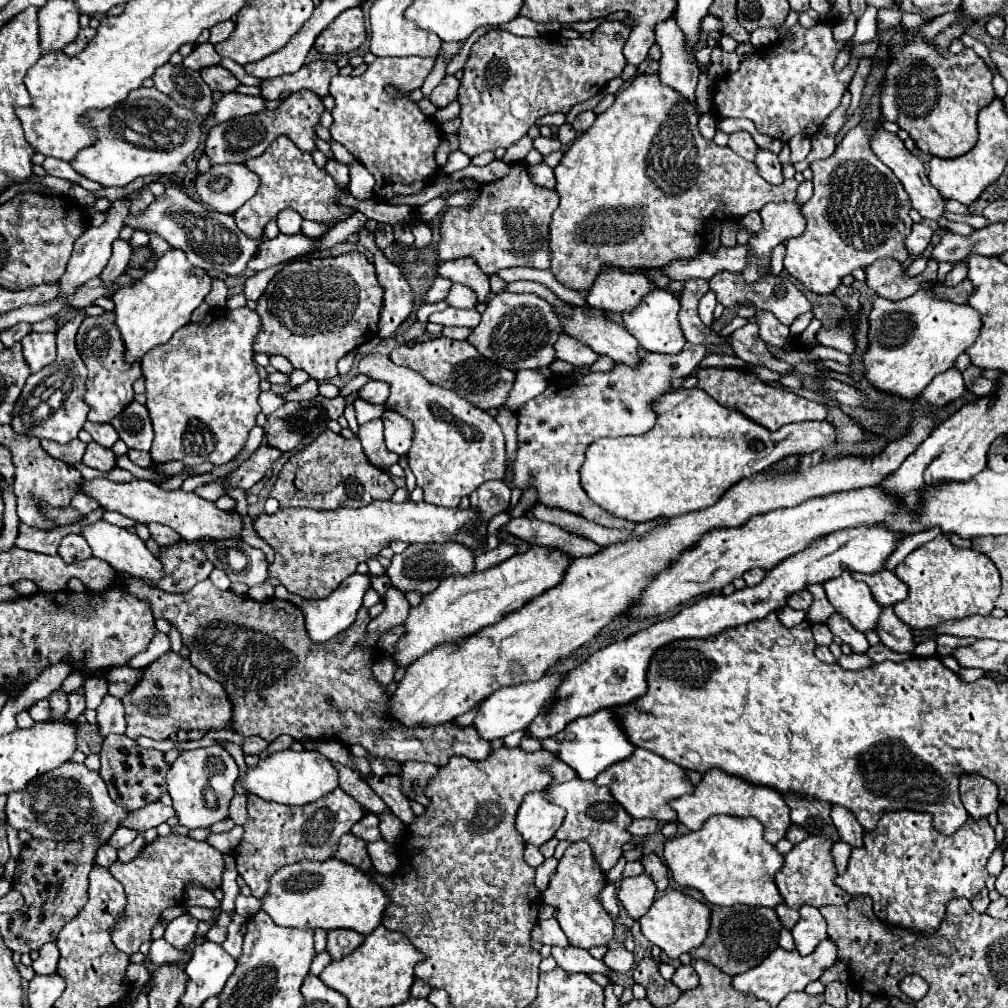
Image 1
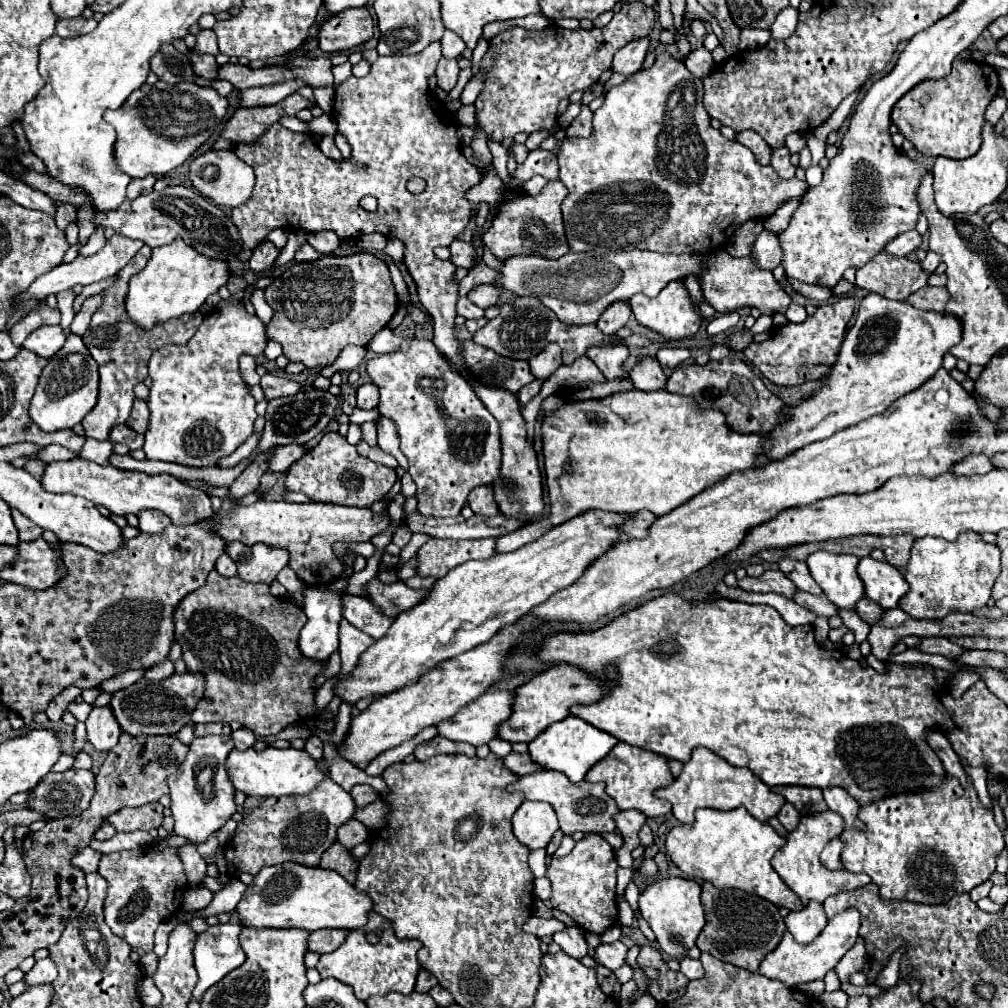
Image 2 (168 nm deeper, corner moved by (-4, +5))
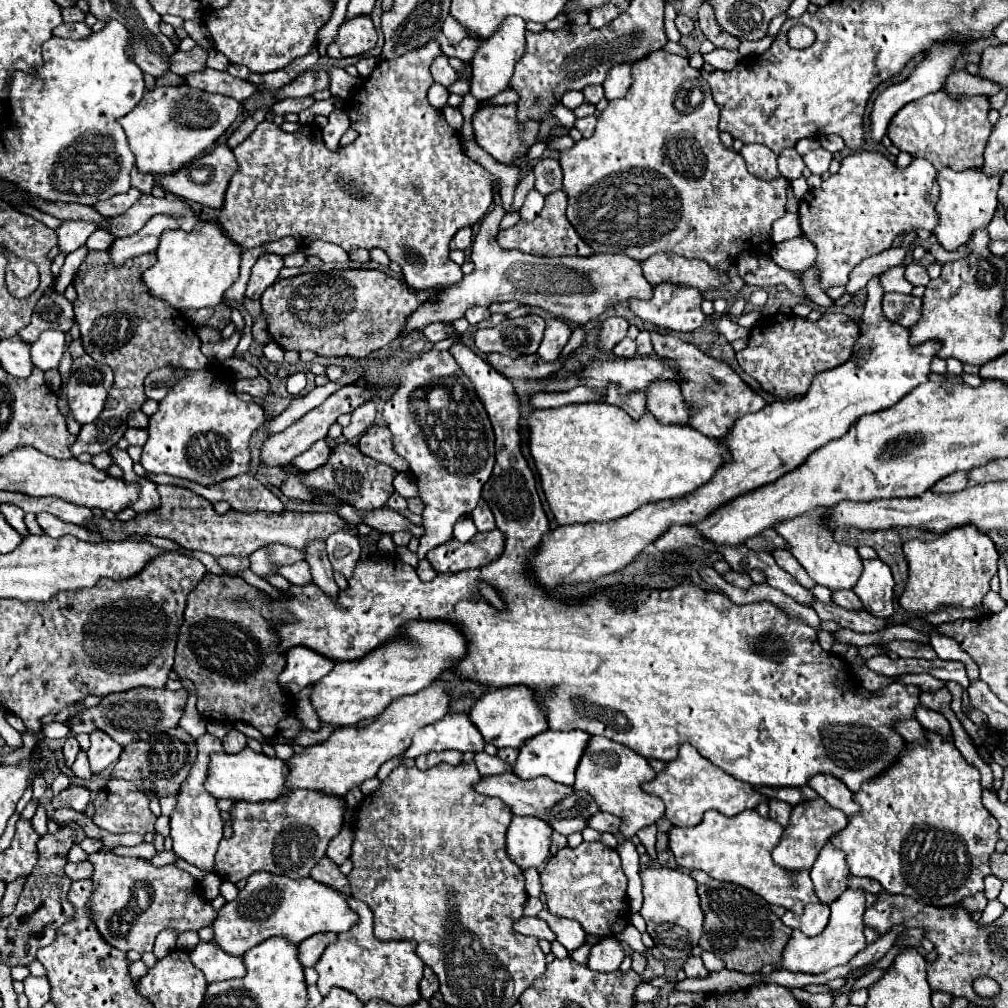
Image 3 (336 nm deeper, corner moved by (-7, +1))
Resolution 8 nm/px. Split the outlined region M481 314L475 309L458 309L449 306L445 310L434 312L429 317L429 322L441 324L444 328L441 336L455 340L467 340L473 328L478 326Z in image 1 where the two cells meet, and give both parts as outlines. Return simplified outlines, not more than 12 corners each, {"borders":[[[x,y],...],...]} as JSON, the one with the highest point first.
{"borders":[[[449,306],[434,312],[429,322],[443,327],[476,328],[481,314],[475,309]],[[444,327],[441,336],[467,340],[473,328]]]}

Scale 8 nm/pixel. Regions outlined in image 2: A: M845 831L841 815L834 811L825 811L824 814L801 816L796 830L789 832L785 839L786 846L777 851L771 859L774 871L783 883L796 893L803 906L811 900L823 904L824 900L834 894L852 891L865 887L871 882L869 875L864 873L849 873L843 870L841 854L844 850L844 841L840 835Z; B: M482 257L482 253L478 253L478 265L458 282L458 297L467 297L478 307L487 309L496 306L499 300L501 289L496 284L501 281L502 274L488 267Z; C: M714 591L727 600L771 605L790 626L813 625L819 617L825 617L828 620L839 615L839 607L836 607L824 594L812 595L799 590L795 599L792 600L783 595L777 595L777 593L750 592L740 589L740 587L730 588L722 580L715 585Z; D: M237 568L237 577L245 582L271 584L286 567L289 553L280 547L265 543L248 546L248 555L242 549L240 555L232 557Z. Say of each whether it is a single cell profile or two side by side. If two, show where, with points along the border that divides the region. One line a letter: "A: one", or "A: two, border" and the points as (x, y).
A: two, border (838, 838), (836, 836), (821, 851), (819, 858), (826, 867), (842, 870)
B: two, border (495, 284), (480, 283), (474, 286), (467, 293), (467, 296)
C: two, border (793, 600), (810, 610), (817, 617)
D: one

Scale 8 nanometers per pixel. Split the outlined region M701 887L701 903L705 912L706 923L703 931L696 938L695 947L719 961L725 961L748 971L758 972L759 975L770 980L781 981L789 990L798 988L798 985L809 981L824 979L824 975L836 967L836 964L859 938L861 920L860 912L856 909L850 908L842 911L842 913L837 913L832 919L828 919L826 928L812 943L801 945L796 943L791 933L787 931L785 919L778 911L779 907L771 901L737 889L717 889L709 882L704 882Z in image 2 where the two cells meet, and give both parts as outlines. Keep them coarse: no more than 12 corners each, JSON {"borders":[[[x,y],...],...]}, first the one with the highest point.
{"borders":[[[704,882],[695,947],[757,972],[787,931],[776,904]],[[860,912],[828,919],[808,945],[785,931],[757,972],[789,990],[822,980],[859,938]]]}

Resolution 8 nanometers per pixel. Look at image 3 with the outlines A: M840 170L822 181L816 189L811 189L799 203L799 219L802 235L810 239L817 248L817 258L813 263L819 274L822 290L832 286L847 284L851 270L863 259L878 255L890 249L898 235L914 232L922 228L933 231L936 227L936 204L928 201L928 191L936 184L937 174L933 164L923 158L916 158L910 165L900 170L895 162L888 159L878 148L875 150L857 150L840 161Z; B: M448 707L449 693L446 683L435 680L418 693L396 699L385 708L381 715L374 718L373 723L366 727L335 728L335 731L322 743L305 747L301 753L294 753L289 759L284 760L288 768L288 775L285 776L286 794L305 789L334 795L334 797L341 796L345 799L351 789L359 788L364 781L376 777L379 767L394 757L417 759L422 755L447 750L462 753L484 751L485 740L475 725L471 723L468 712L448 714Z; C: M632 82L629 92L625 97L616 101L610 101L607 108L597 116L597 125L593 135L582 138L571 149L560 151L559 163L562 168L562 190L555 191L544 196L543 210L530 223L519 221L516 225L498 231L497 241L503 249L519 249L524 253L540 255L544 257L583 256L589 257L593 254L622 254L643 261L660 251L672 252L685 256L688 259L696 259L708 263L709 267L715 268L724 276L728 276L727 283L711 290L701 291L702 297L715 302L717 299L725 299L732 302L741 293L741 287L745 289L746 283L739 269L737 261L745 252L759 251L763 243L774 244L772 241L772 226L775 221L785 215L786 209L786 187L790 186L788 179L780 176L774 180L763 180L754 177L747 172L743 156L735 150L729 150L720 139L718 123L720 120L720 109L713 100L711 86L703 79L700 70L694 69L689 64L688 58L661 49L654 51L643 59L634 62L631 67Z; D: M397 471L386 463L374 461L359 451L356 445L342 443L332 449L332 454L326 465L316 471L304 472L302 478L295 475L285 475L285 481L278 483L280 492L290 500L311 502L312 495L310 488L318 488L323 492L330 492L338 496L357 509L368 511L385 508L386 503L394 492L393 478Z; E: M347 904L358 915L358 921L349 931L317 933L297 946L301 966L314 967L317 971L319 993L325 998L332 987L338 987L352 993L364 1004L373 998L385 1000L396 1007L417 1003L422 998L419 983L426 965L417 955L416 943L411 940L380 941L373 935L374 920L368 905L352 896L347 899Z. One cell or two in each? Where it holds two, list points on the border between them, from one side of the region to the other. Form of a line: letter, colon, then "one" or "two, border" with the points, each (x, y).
A: one
B: two, border (447, 714), (419, 728), (411, 736), (410, 745), (398, 756)
C: two, border (561, 190), (566, 194), (567, 198), (565, 215), (568, 222), (596, 253)
D: one
E: two, border (337, 934), (334, 941), (324, 949), (314, 966)

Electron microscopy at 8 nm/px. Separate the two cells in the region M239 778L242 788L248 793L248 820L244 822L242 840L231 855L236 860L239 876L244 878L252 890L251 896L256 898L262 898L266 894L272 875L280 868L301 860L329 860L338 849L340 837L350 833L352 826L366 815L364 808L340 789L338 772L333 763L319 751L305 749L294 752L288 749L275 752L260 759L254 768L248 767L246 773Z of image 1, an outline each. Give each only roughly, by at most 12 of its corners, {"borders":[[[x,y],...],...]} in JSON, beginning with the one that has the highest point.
{"borders":[[[288,749],[239,778],[247,793],[302,806],[339,787],[319,751]],[[340,787],[302,806],[249,793],[231,855],[256,898],[329,860],[366,815]]]}

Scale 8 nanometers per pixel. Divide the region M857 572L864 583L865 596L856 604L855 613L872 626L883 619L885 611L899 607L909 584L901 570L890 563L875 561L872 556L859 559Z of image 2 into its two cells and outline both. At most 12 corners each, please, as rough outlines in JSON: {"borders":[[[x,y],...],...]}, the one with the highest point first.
{"borders":[[[864,557],[857,572],[865,596],[899,607],[909,584],[890,563]],[[864,596],[855,613],[872,626],[883,619],[879,603]]]}

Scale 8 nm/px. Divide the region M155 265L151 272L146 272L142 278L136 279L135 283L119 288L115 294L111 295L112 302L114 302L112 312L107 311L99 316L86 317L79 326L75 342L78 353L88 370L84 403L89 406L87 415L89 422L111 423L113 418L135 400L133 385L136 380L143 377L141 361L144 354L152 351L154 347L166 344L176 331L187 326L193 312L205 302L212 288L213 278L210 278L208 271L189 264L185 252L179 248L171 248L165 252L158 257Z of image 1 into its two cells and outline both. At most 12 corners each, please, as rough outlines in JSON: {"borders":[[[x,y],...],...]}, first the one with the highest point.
{"borders":[[[171,248],[111,295],[125,360],[171,340],[212,288]],[[112,311],[75,338],[88,370],[87,421],[111,423],[135,400],[141,361],[125,360]]]}

